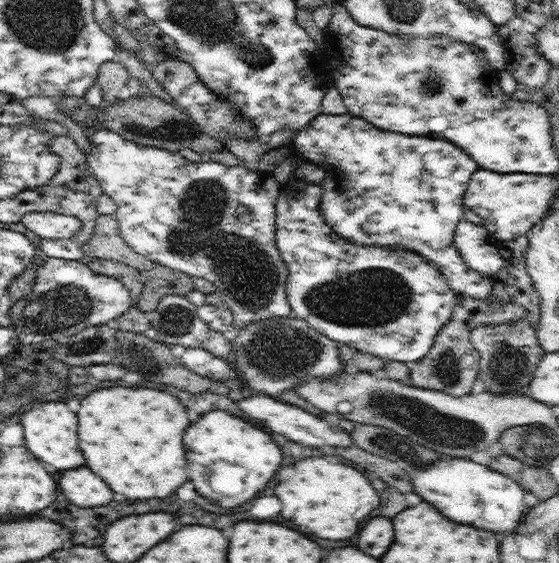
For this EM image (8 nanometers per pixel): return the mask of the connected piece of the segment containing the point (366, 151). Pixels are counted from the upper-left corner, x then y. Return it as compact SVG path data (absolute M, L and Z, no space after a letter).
M320 112L305 129L296 133L291 144L295 153L325 170L319 209L324 222L355 245L402 247L418 253L434 266L457 297L486 299L494 293L494 279L469 269L454 246L454 235L464 210L464 195L478 163L466 151L445 139L405 135L369 125L365 119L351 115L325 115Z

